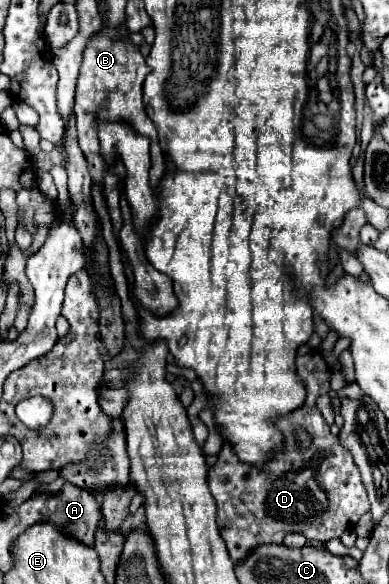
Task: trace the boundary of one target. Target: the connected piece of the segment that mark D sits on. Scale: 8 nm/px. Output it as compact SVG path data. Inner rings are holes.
M304 352L296 358L296 372L306 386L306 402L292 410L290 414L276 418L274 424L282 432L284 448L274 450L262 466L246 464L238 458L234 448L224 440L218 454L216 466L208 472L208 486L218 506L218 528L228 546L232 562L240 562L248 552L258 544L280 544L286 534L300 532L308 540L326 542L330 538L340 538L344 530L352 528L362 514L368 512L368 496L360 480L360 472L352 462L352 456L346 448L338 446L338 438L330 432L322 412L316 406L316 394L330 392L332 370L318 352ZM300 426L308 430L314 438L308 450L296 450L294 446L294 428ZM334 464L340 464L334 468ZM246 488L254 490L254 500L247 501Z

